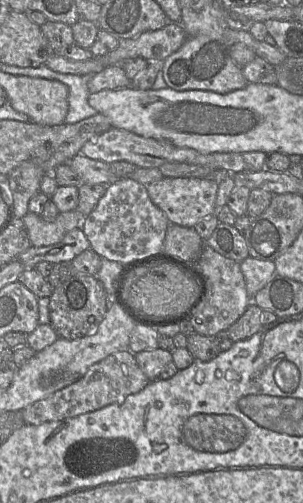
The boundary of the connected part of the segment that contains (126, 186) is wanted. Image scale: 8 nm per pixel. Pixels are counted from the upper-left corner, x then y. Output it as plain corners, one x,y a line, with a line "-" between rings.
130,177
107,185
106,192
81,227
90,249
101,258
129,268
161,255
169,220
150,199
147,187

